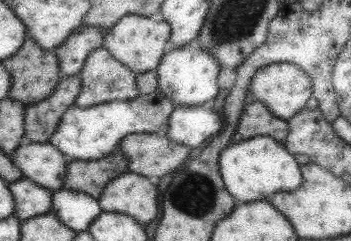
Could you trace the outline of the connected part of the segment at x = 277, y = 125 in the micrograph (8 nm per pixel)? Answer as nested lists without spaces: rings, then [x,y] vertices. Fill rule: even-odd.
[[[254,101],[244,105],[240,114],[230,144],[252,136],[269,136],[282,142],[287,134],[287,122],[273,116],[262,102]]]

